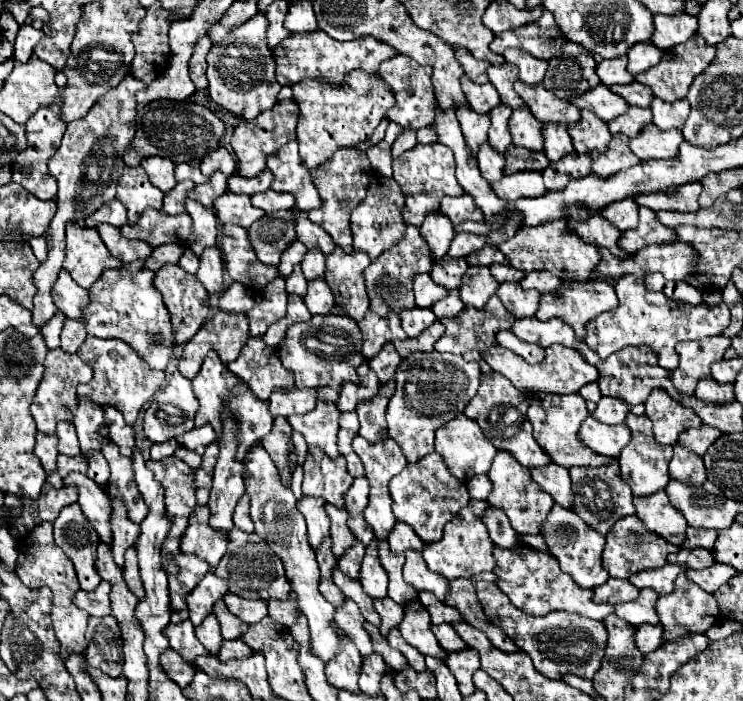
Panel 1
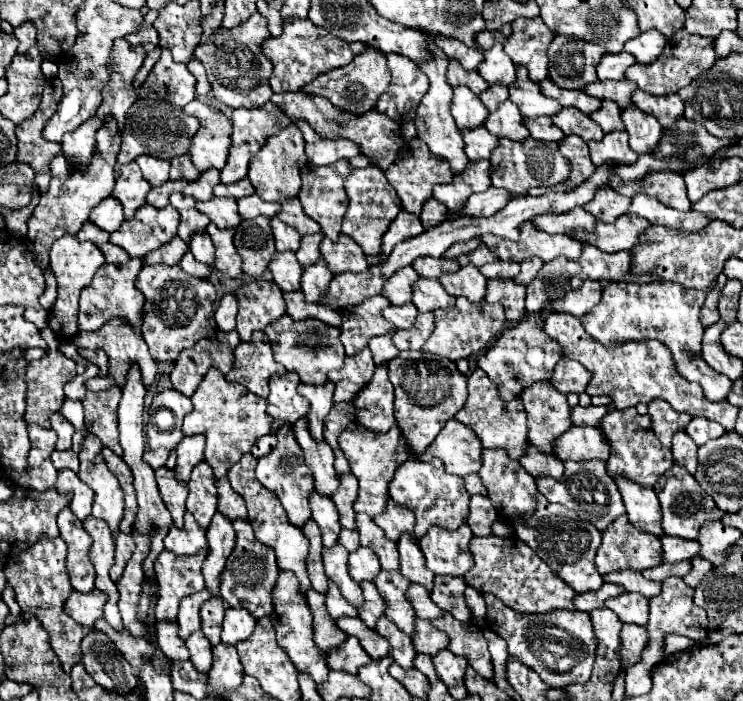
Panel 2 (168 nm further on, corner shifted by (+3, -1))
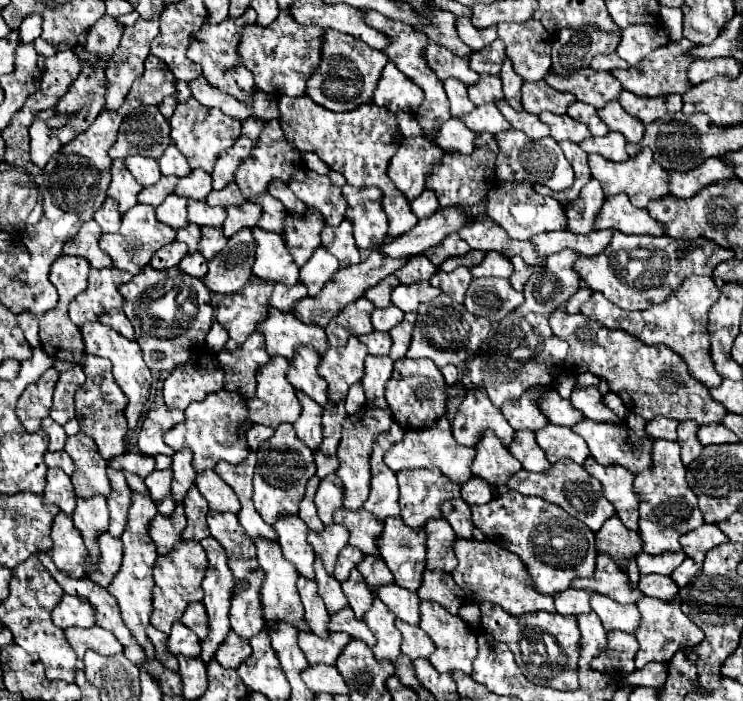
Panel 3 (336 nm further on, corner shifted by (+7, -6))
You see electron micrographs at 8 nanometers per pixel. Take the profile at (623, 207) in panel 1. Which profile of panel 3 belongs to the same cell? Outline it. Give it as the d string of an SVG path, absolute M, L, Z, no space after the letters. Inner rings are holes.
M590 179L578 199L574 203L566 203L564 205L564 215L566 215L566 231L572 231L572 233L590 233L592 231L592 225L594 225L594 219L604 203L604 193L600 189L600 183L596 179Z

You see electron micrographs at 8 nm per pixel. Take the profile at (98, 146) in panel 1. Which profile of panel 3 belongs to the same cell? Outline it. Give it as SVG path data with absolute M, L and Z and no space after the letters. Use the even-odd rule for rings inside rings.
M158 17L144 21L138 19L134 25L124 27L120 47L116 47L106 67L106 79L110 81L106 93L106 107L118 109L126 99L134 79L144 73L144 61L150 55L150 41L158 35Z

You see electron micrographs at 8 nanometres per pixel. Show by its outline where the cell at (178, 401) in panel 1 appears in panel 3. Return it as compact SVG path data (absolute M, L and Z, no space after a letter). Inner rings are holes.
M156 407L156 409L150 409L144 423L142 423L142 429L138 433L138 447L144 455L158 455L158 453L164 453L164 455L174 455L174 451L164 443L164 433L170 431L176 423L180 423L184 419L184 411L180 409L174 409L174 411L168 411L166 407Z

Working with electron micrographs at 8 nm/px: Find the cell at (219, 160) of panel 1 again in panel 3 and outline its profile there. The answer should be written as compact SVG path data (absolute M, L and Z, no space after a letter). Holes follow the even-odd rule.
M190 97L188 101L180 103L174 111L174 115L170 117L170 135L176 143L176 147L180 149L180 153L186 157L188 165L192 169L200 167L204 171L212 171L214 163L218 159L220 153L224 153L226 149L232 147L232 143L240 137L240 127L242 123L238 119L232 119L228 115L224 115L220 109L210 109L200 105L194 97Z

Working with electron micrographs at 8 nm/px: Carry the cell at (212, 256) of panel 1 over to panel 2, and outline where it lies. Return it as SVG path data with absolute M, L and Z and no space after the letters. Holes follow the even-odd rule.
M206 232L194 234L194 238L190 242L190 252L194 254L196 260L214 268L214 262L216 262L214 260L214 242L212 242L210 234L206 234Z

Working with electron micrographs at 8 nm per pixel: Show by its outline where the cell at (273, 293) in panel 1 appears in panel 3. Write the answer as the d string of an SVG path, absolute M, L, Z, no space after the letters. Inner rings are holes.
M250 283L236 295L228 295L218 303L216 321L228 331L230 339L244 343L256 331L256 325L266 319L270 295L270 283Z

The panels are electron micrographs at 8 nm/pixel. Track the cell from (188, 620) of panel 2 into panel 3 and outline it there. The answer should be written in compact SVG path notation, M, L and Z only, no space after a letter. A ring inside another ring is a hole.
M180 621L172 627L170 639L168 639L168 651L172 655L188 655L198 657L200 655L200 639L194 635L194 631L188 631Z

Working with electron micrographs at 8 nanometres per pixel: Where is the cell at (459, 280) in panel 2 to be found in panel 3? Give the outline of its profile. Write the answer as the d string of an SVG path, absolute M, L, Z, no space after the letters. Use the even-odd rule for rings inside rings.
M456 267L452 273L438 269L436 275L432 275L432 279L430 279L430 283L434 287L442 289L452 301L458 301L458 303L462 303L470 281L472 281L472 275L470 275L468 267Z

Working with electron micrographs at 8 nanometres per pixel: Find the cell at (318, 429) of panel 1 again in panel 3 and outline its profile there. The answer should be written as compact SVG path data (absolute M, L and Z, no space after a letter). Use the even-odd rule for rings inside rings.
M300 347L296 353L296 359L290 361L288 367L288 381L294 385L294 389L304 391L308 397L312 397L318 405L328 403L326 395L326 383L318 375L318 365L320 365L320 355L312 351L312 347Z

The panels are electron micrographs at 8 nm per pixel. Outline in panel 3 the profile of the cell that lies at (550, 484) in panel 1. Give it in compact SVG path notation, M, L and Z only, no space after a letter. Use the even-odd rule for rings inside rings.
M516 431L512 439L512 447L508 447L508 451L522 463L526 471L542 473L550 469L548 459L544 457L542 449L536 443L534 431Z

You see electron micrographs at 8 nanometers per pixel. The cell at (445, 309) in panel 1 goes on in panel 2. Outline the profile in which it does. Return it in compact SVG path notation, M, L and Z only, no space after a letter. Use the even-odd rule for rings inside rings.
M420 278L420 282L416 282L414 286L414 296L412 296L414 306L420 312L434 312L438 308L448 310L454 306L456 298L452 298L438 280L432 278Z

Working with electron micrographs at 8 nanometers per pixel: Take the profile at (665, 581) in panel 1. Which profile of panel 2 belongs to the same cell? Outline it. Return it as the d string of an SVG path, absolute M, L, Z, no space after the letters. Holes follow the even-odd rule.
M622 570L620 574L604 574L602 576L604 582L614 582L624 586L628 592L640 592L646 598L652 598L656 594L660 594L660 582L652 582L648 578L642 576L642 572L634 572L634 570Z

